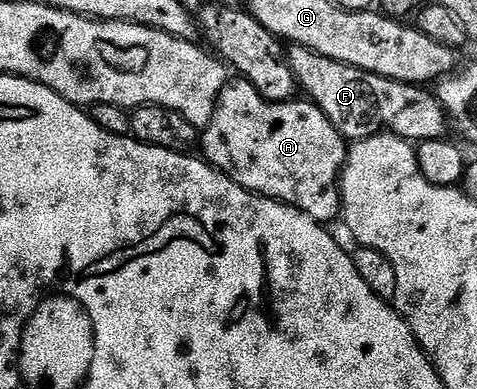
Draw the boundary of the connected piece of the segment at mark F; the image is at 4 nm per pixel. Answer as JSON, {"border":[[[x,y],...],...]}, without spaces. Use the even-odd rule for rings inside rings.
{"border":[[[291,44],[288,49],[294,78],[303,90],[307,89],[309,100],[328,115],[328,119],[347,142],[353,143],[378,134],[394,134],[411,143],[437,141],[448,129],[446,110],[437,96],[418,83],[393,81],[366,70],[357,69],[326,58],[306,46]]]}

